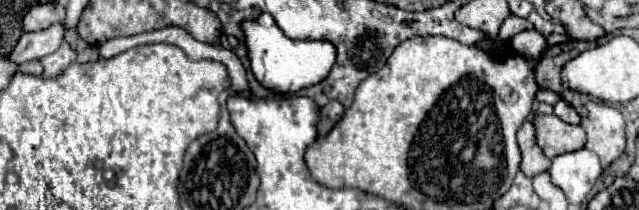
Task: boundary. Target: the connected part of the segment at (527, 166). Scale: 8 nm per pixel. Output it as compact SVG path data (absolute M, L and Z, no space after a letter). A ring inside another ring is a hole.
M525 122L517 132L517 142L521 150L521 172L527 178L533 178L545 170L549 170L551 160L543 154L543 150L535 142L535 128L531 122Z

